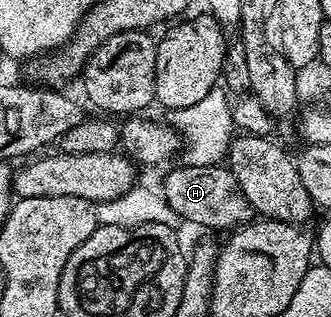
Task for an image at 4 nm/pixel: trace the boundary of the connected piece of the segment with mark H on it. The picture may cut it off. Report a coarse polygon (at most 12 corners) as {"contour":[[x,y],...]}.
{"contour":[[182,164],[163,196],[182,222],[236,230],[251,206],[224,164]]}

